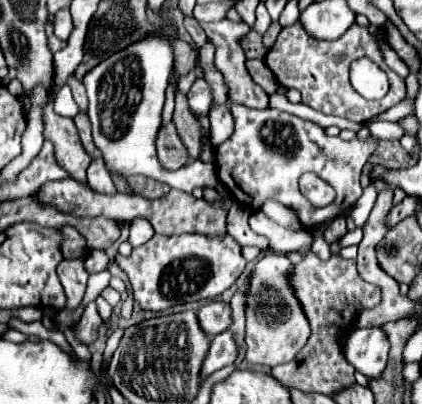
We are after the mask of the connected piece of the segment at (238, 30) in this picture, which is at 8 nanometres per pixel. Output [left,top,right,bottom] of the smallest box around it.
[200,18,268,110]

